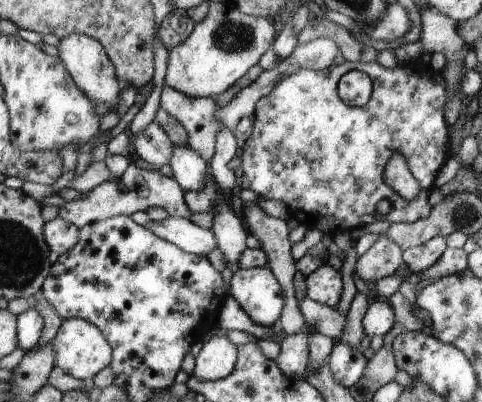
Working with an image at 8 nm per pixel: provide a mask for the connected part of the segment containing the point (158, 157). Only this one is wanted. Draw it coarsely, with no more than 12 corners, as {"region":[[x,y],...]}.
{"region":[[154,121],[134,136],[135,152],[160,167],[173,144]]}

